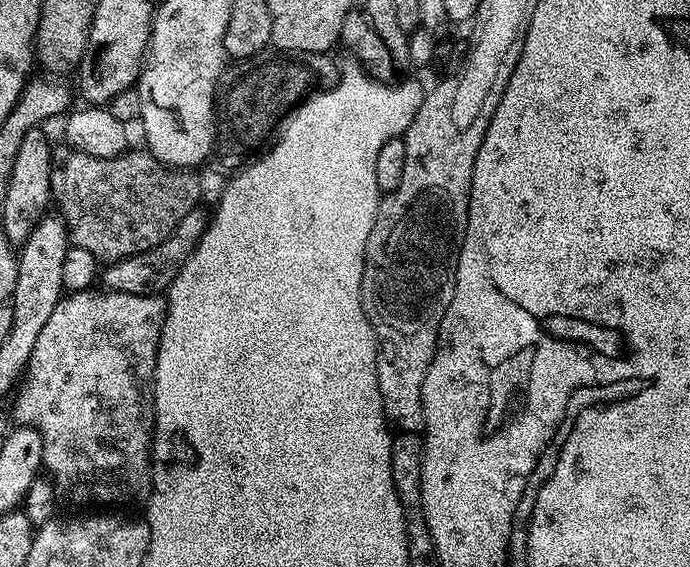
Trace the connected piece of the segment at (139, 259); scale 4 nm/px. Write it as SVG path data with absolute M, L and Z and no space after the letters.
M197 206L173 226L172 233L165 238L161 244L141 252L139 256L128 256L124 260L117 260L109 263L108 268L103 269L102 280L104 276L103 287L113 292L125 292L126 294L138 294L142 290L156 290L159 284L163 286L171 285L180 273L181 268L192 256L193 250L200 244L200 239L204 237L204 229L208 227L210 220L206 215L204 217L203 207Z

